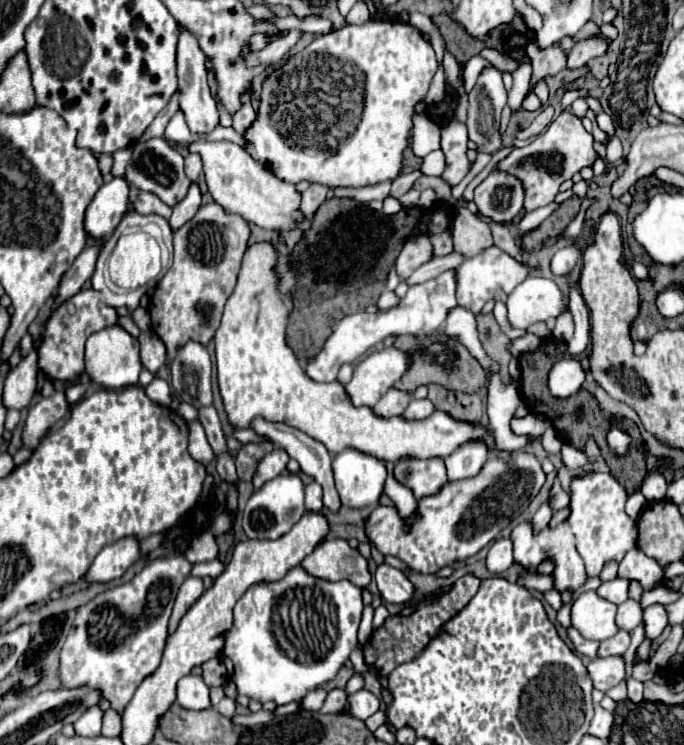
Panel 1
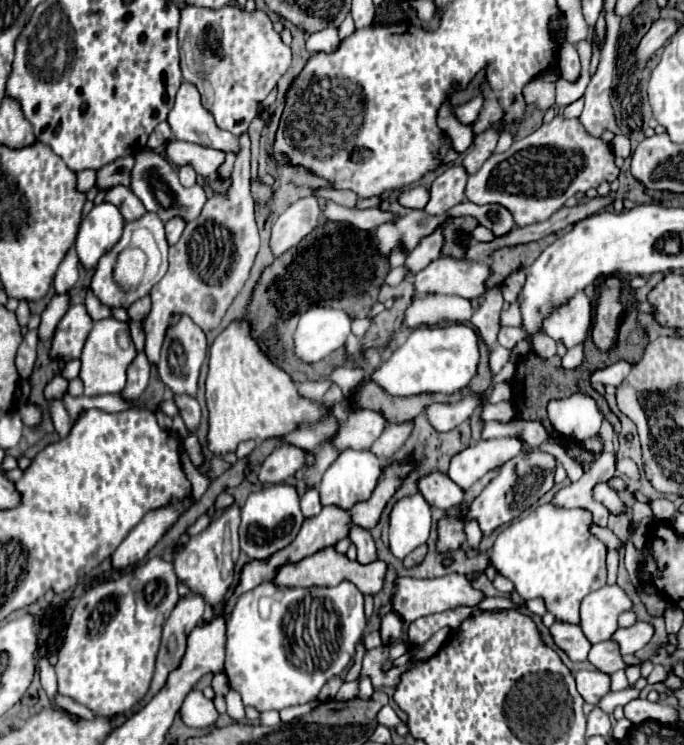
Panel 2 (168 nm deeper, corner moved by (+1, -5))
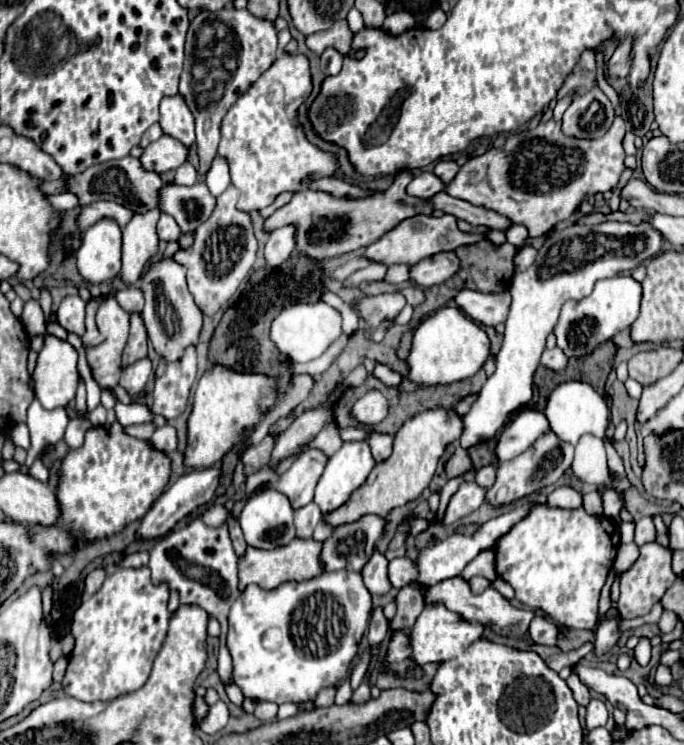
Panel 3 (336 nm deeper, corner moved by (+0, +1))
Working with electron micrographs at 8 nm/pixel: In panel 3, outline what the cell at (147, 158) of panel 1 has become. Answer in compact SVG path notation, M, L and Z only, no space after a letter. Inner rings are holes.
M173 183L161 189L159 207L177 221L183 233L187 233L211 217L215 209L215 197L209 193L205 183L195 183L191 187Z

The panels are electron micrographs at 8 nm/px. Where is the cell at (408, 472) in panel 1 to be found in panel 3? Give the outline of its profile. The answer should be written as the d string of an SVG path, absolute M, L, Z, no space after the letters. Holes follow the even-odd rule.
M463 481L457 489L457 495L451 497L447 511L445 511L445 519L443 519L443 527L455 523L457 519L473 513L475 509L479 509L485 503L485 487L479 487L475 481Z

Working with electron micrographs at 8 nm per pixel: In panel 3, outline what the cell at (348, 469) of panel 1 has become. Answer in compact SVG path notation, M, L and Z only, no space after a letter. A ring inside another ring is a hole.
M365 441L343 443L343 447L329 457L327 467L315 489L315 503L327 515L345 505L355 489L359 489L375 467L375 459Z

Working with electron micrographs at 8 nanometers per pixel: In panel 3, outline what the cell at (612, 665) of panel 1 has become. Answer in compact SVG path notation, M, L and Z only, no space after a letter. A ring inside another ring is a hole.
M569 675L567 685L569 685L569 689L573 691L573 699L575 699L579 705L587 705L587 703L589 703L589 689L579 681L577 675Z

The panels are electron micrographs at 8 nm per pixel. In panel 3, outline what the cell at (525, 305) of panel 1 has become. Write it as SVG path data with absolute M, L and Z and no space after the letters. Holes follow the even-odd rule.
M617 275L597 281L589 297L583 297L581 301L567 301L563 305L553 331L557 337L557 347L561 347L567 357L585 357L593 353L595 347L611 341L617 333L627 329L637 319L639 303L641 283L635 281L631 275Z

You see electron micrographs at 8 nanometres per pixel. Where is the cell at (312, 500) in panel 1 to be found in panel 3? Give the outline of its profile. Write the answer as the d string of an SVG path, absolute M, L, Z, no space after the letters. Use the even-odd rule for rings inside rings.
M309 503L309 505L301 507L301 509L297 509L297 511L295 511L297 537L299 537L299 539L311 539L313 529L315 529L315 525L319 523L321 517L323 517L323 515L321 515L321 511L317 509L315 503Z

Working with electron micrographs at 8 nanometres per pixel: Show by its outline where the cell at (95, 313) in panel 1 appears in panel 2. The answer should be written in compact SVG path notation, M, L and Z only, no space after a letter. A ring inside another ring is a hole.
M72 305L62 321L56 327L52 347L50 347L50 359L52 361L72 361L80 359L84 341L88 333L92 331L92 317L86 311L86 305Z

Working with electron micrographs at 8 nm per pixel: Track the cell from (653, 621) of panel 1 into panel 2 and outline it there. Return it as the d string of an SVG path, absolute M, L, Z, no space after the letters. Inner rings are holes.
M638 621L634 627L618 629L612 639L618 641L622 655L632 655L640 651L652 639L652 635L654 635L654 625L646 621Z

